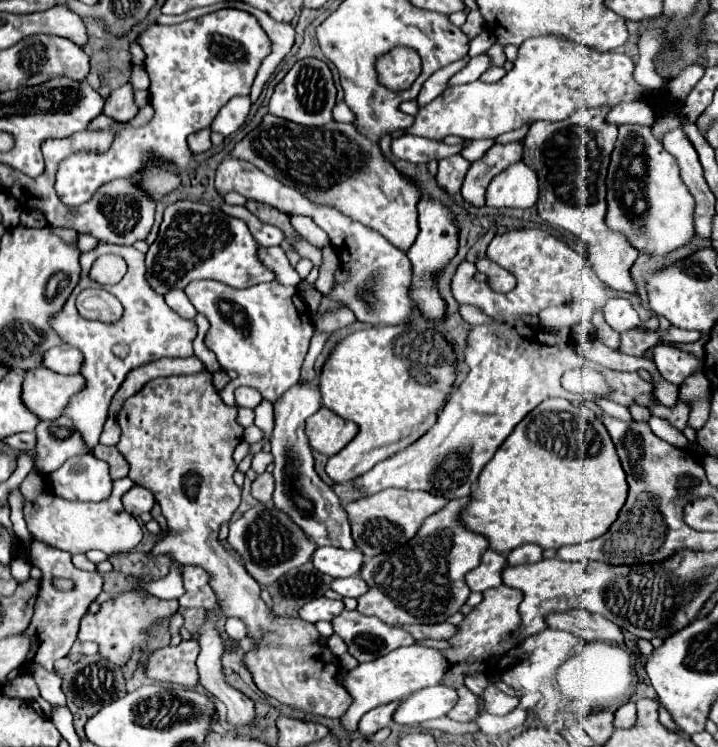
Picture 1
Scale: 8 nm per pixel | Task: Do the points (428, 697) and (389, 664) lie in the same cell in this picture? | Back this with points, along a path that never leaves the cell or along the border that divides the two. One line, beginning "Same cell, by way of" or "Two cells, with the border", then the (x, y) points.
Two cells, with the border (398, 701), (404, 700), (417, 690), (441, 683)

